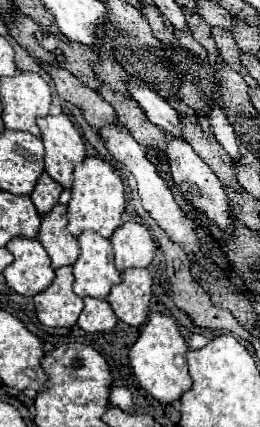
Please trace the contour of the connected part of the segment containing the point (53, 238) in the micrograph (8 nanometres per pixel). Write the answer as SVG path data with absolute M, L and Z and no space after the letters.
M62 204L54 206L52 212L42 216L38 242L46 248L54 270L62 266L72 266L80 256L78 240L68 232L66 224L68 224L66 206Z

